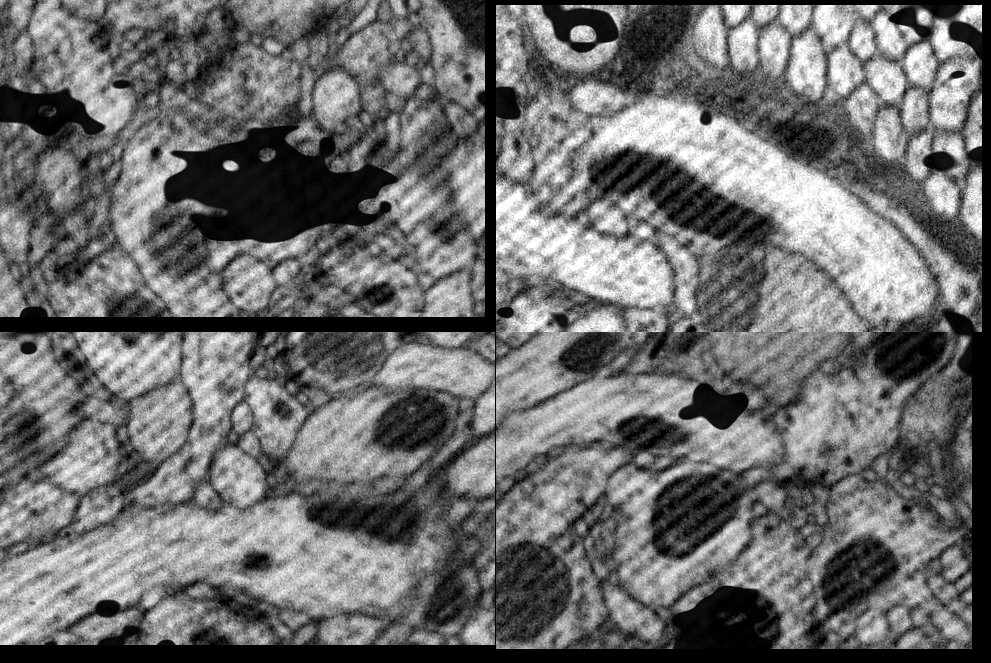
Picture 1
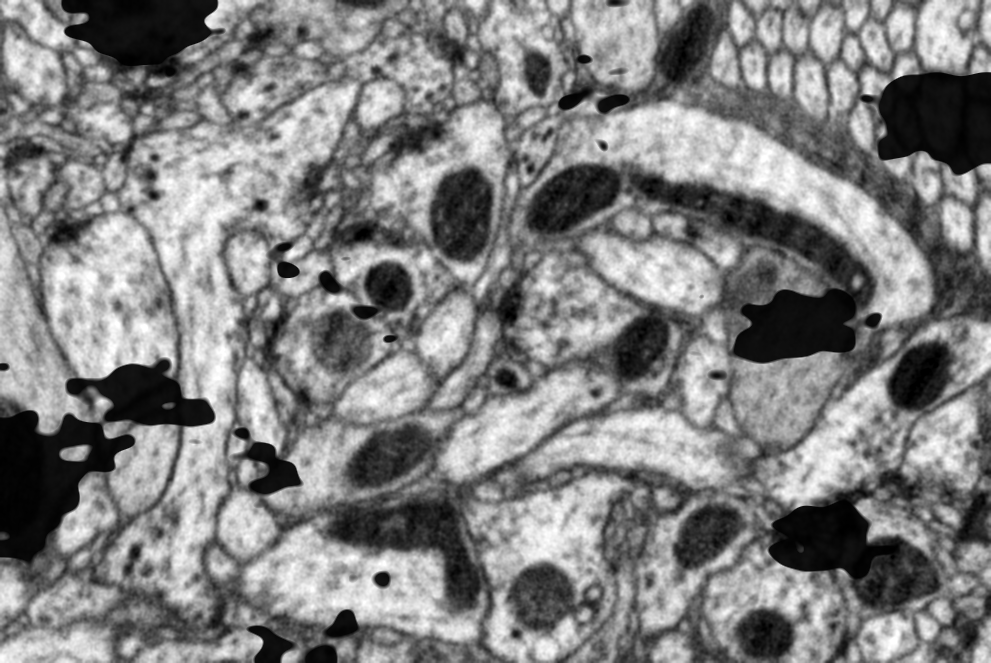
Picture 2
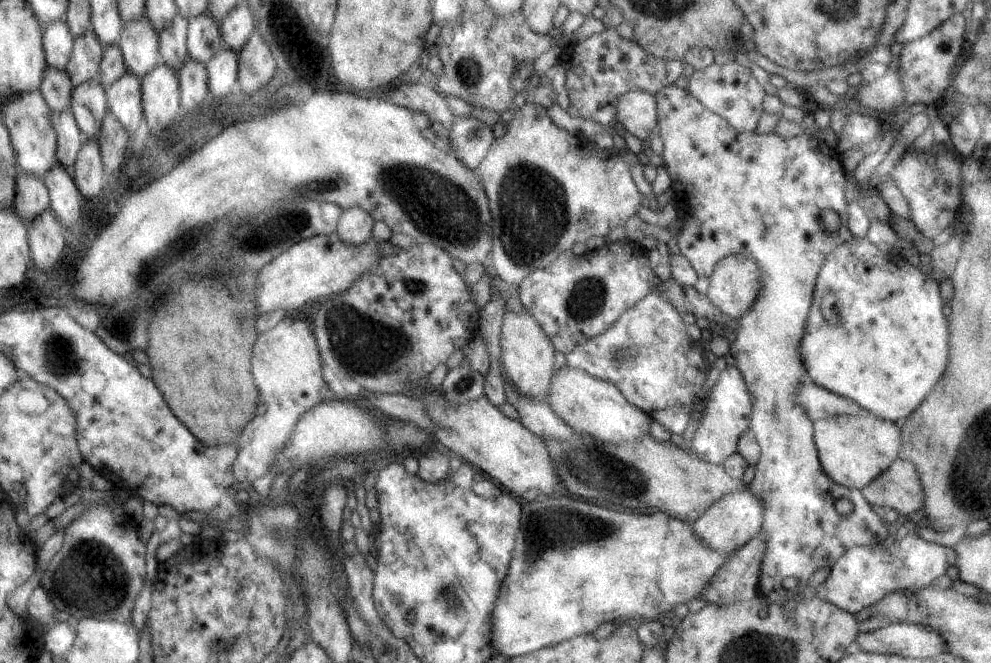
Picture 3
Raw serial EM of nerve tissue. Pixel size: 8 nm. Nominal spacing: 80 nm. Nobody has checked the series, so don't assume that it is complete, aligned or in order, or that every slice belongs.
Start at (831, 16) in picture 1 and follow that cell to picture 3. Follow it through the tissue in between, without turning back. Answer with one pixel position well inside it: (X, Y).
(139, 40)

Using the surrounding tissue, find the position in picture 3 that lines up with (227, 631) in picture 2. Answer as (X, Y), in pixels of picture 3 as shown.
(756, 604)

